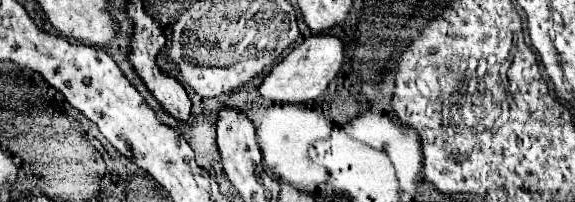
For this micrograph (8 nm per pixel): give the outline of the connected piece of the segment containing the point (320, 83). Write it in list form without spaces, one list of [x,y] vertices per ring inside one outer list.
[[[312,34],[300,46],[296,46],[288,56],[284,56],[256,86],[258,94],[272,102],[308,102],[316,100],[326,86],[336,78],[344,62],[344,44],[340,38],[330,34]]]

